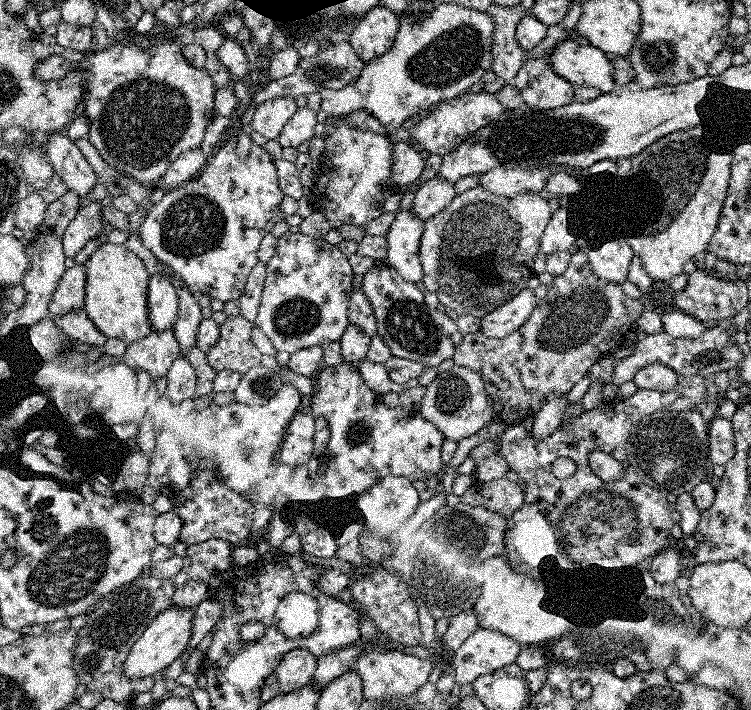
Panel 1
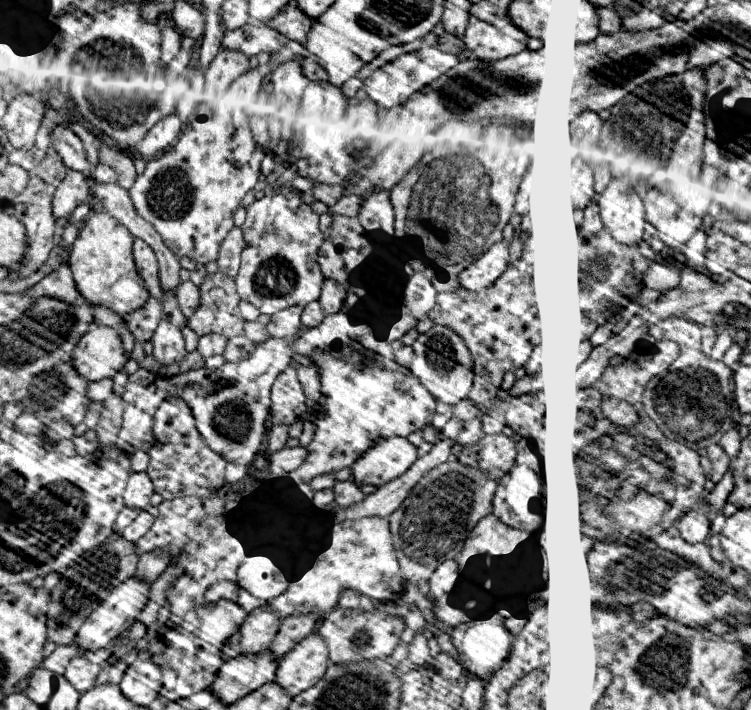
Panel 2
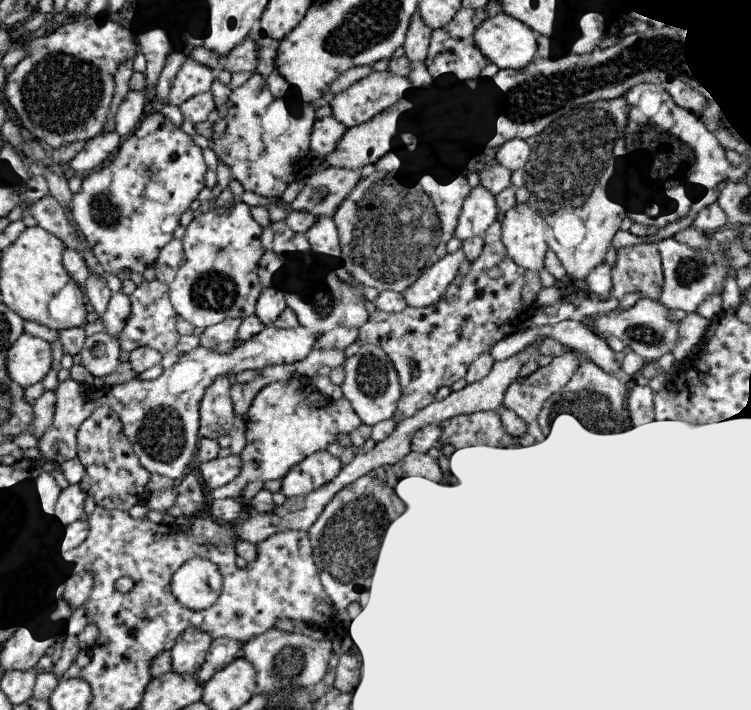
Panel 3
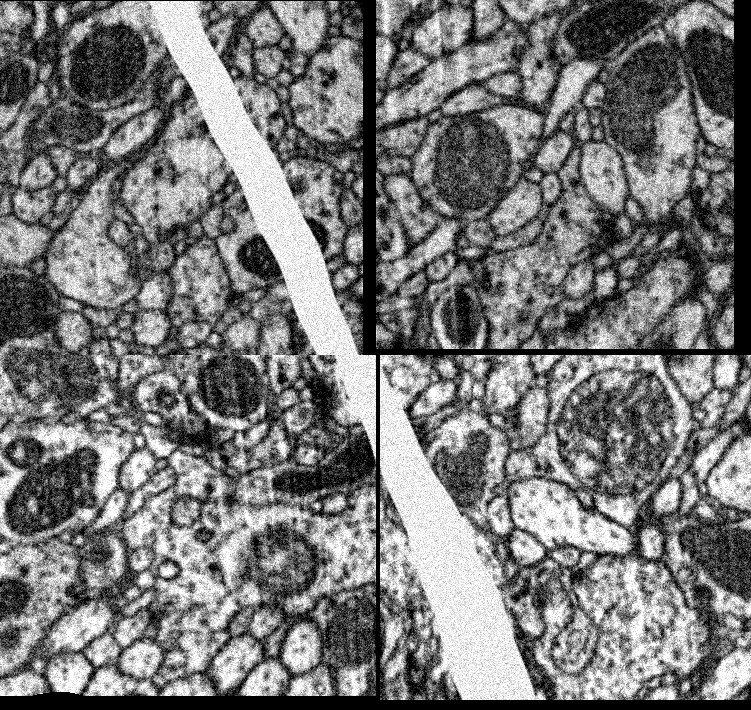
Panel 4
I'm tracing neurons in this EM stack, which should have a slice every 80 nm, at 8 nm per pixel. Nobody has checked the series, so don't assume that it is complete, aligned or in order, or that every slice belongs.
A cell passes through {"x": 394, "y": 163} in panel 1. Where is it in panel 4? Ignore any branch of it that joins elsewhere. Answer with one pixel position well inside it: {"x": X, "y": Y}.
{"x": 409, "y": 63}

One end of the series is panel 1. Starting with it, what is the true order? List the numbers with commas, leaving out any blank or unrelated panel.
1, 2, 3, 4

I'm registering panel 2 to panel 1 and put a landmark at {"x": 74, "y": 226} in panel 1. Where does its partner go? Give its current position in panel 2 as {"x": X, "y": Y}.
{"x": 58, "y": 193}

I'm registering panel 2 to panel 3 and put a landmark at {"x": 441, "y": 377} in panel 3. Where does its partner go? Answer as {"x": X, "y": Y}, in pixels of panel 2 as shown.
{"x": 510, "y": 359}

